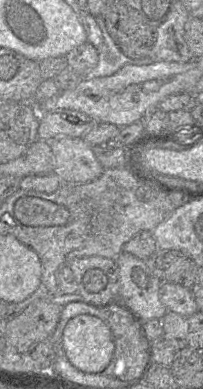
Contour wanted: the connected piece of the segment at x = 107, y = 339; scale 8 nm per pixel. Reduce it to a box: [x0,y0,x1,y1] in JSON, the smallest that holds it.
[63,314,115,373]

